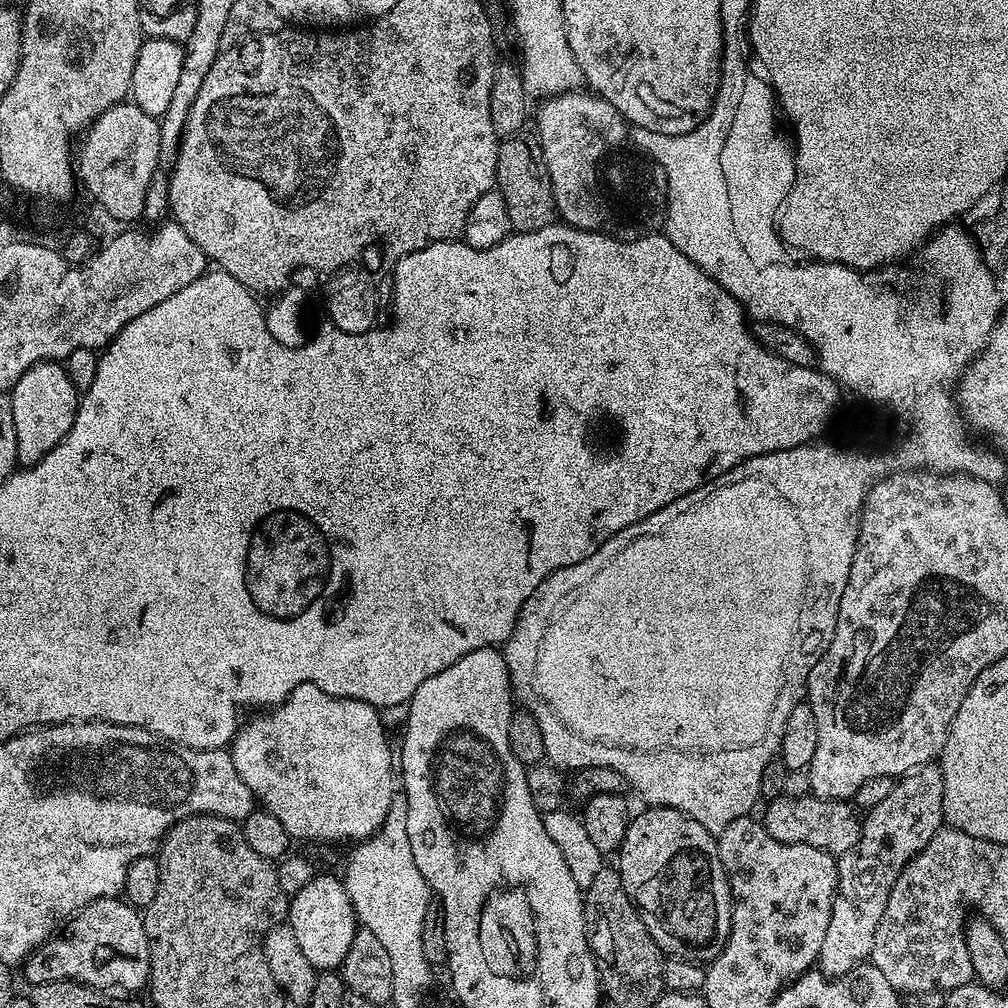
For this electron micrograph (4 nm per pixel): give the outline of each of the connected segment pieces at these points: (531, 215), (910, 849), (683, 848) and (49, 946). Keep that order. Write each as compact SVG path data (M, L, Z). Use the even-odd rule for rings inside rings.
M509 136L501 143L496 163L496 188L502 198L506 198L506 210L510 210L510 222L516 232L533 232L557 223L554 190L546 170L539 136Z
M935 763L899 777L890 795L867 809L858 842L836 861L836 894L818 959L819 971L825 976L846 976L871 957L874 934L882 922L890 890L912 857L928 845L944 823L944 775Z
M673 808L643 809L628 821L624 841L620 843L618 871L622 886L640 912L646 930L654 938L661 952L672 958L710 962L724 949L732 925L732 891L728 876L719 857L717 837L694 822L686 814Z
M120 898L90 902L67 921L63 931L30 953L22 971L29 985L66 979L105 994L136 994L147 985L150 974L150 950L143 915Z

